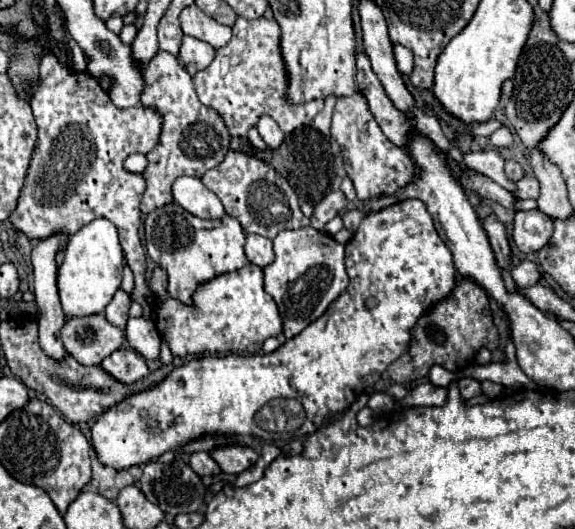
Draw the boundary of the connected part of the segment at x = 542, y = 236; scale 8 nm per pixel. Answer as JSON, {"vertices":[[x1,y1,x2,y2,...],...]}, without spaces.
{"vertices":[[517,212,515,214,515,228,513,228,513,242,519,252,539,252,545,244,549,244,553,232,553,220,539,212]]}

